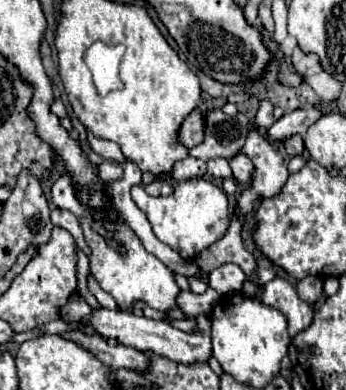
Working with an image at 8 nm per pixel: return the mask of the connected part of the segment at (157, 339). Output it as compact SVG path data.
M74 293L74 297L68 297L68 303L64 307L60 307L60 319L64 323L82 323L82 325L90 325L92 329L96 329L96 333L100 333L106 339L116 339L120 345L126 347L134 347L138 351L154 351L158 355L164 355L172 361L178 363L194 363L194 361L208 361L208 357L212 355L212 345L210 345L210 317L208 315L200 315L196 317L198 321L198 331L196 333L184 333L174 329L172 325L166 325L166 321L154 321L154 319L146 319L146 317L138 317L130 311L110 311L106 307L90 307L78 293Z

